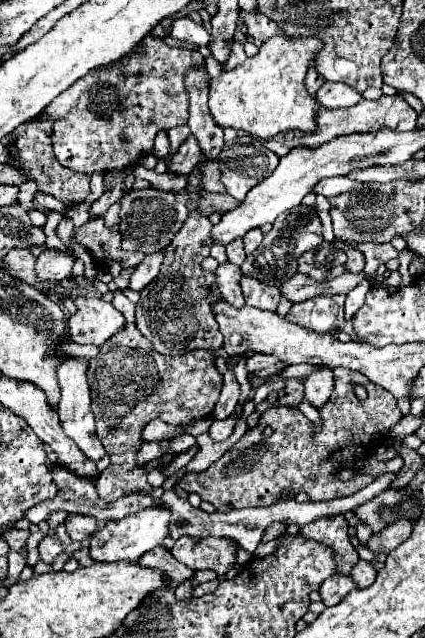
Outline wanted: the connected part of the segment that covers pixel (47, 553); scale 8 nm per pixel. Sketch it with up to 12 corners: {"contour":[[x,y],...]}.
{"contour":[[46,535],[38,543],[40,561],[52,563],[62,545],[56,535]]}

